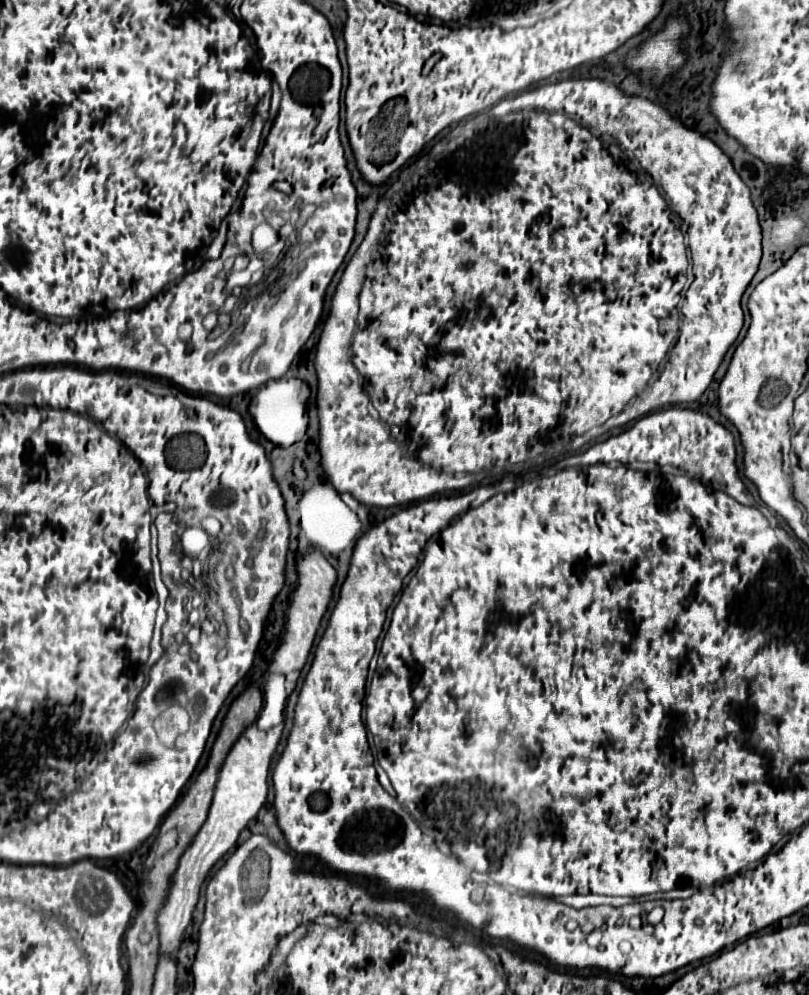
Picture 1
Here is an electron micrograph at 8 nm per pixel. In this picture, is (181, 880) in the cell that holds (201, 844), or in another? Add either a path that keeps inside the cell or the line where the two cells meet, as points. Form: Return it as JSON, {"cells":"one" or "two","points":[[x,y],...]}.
{"cells":"one","points":[[189,862]]}

